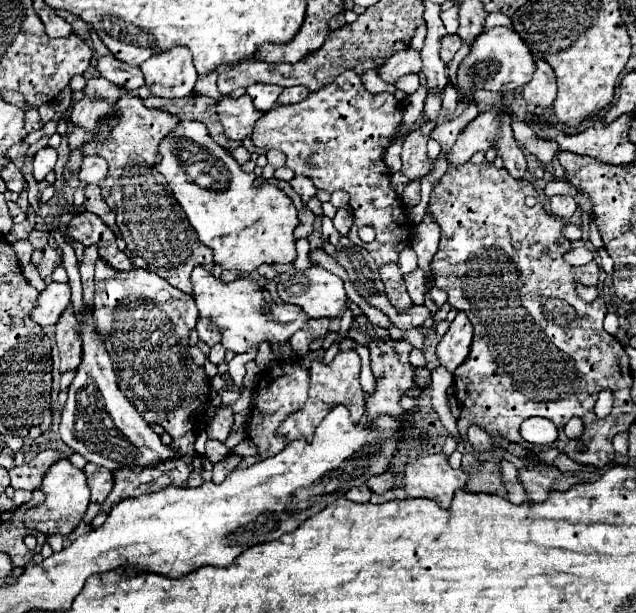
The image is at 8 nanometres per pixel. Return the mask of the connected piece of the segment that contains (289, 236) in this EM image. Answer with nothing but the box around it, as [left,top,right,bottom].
[155,122,299,272]

